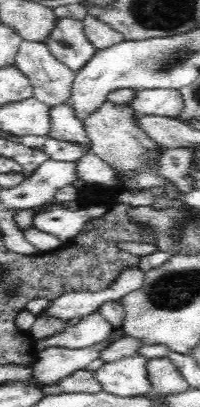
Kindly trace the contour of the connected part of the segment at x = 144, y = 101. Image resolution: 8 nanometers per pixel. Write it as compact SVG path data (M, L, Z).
M144 89L135 93L131 106L139 114L179 118L184 103L178 89Z

